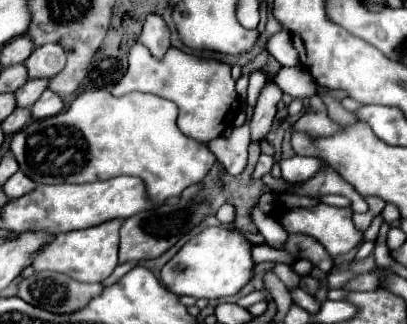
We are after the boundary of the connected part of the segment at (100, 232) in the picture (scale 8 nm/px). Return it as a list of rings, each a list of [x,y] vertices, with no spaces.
[[[111,220],[87,230],[73,230],[73,232],[61,232],[39,256],[33,260],[33,268],[39,270],[53,270],[63,272],[71,276],[73,280],[91,284],[91,282],[103,282],[111,276],[111,272],[117,266],[117,250],[119,250],[119,228],[121,220]]]

